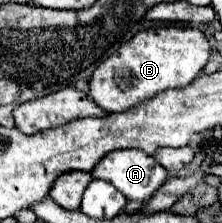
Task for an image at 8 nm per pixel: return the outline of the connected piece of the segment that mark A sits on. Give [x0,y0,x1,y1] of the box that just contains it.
[92,150,168,202]

